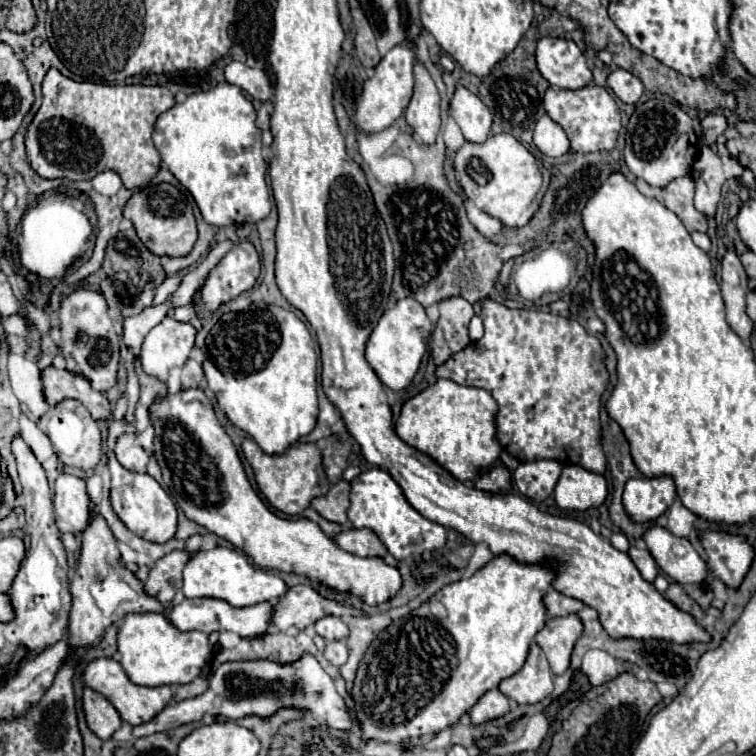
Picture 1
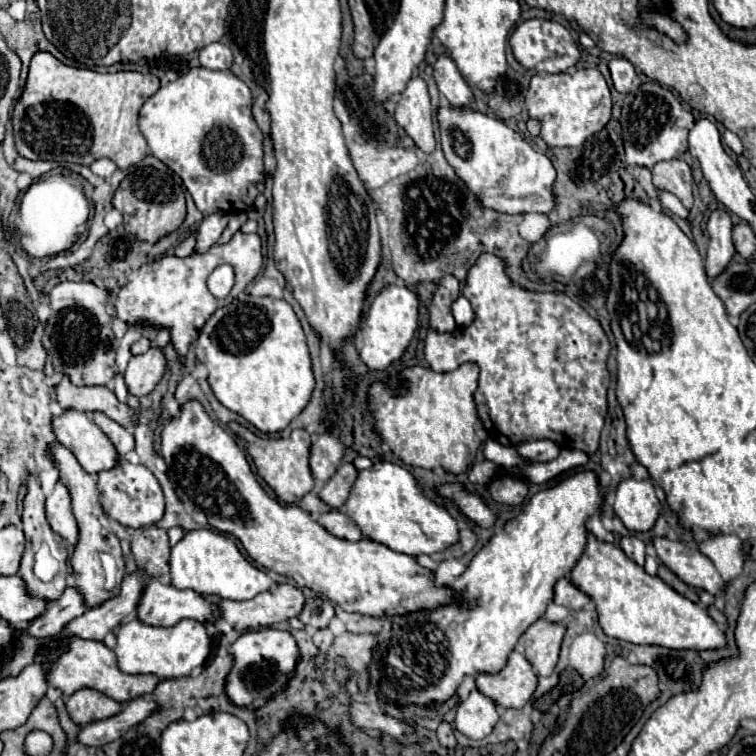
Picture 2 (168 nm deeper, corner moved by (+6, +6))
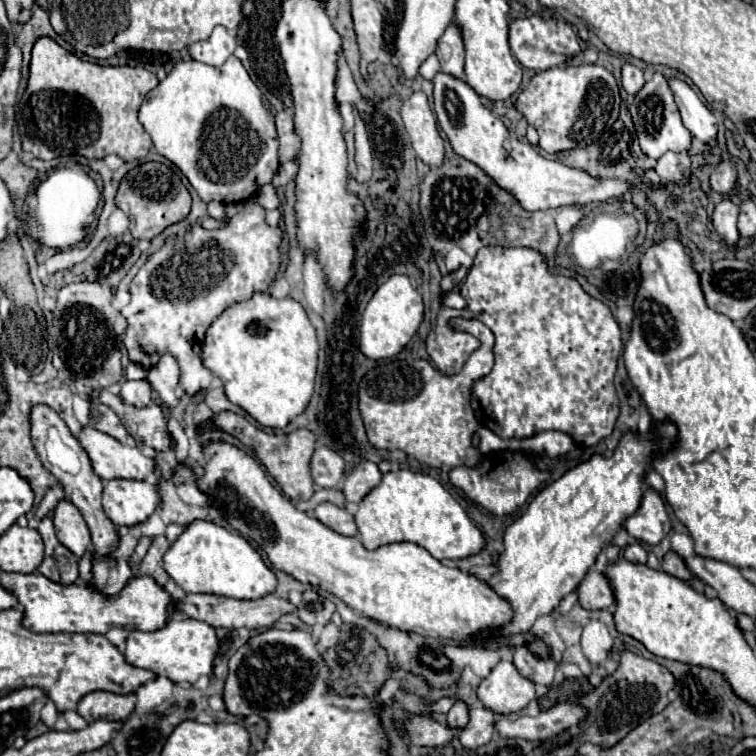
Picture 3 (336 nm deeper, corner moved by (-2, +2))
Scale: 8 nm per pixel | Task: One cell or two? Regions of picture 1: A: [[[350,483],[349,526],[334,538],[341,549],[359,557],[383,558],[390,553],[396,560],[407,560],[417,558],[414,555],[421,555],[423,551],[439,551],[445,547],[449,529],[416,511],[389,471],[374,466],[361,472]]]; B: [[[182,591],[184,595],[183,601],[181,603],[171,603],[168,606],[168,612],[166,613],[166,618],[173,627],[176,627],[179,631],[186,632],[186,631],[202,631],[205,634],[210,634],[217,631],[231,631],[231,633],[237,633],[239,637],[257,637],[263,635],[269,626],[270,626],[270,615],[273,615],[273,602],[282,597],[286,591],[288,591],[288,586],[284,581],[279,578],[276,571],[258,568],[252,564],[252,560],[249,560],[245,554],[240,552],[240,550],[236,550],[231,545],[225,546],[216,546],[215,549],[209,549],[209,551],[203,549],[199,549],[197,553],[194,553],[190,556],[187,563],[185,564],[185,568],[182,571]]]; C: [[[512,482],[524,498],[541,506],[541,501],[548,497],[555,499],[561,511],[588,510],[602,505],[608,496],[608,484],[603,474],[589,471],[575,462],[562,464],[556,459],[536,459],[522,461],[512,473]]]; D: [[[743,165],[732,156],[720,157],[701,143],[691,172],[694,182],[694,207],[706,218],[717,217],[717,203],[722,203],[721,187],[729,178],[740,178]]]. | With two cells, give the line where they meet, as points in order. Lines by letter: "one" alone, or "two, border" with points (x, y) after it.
A: two, border (348, 526), (366, 527), (372, 530), (388, 552)
B: two, border (185, 598), (212, 596), (223, 598), (234, 606), (248, 606), (263, 601), (272, 603)
C: two, border (564, 464), (552, 488), (551, 498)
D: one

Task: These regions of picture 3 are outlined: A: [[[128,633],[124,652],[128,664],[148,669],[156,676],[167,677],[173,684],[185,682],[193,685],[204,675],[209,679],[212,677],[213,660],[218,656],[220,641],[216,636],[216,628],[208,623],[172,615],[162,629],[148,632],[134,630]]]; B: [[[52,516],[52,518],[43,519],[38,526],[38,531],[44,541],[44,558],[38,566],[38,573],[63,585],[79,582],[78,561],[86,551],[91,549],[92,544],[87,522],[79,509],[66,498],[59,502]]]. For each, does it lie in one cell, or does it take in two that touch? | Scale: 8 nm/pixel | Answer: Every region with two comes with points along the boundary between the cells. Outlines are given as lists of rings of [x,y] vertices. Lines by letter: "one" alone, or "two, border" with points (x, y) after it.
A: one
B: two, border (52, 518), (56, 538), (79, 558)

